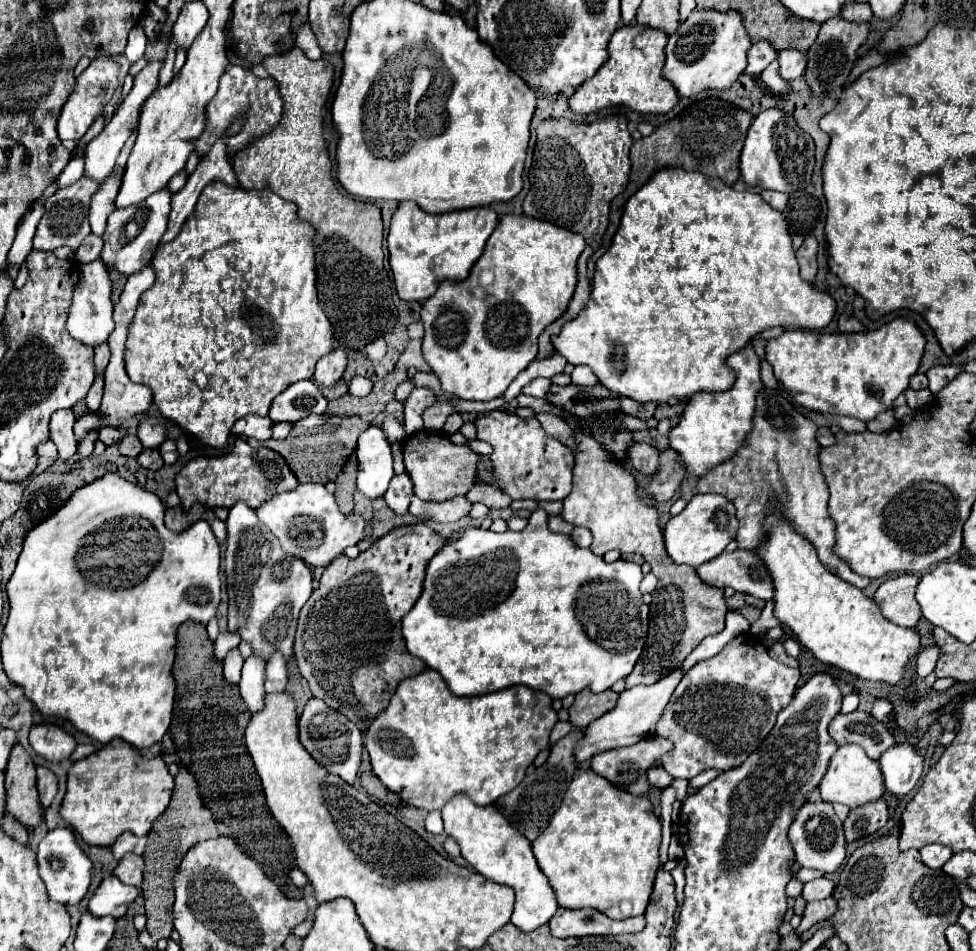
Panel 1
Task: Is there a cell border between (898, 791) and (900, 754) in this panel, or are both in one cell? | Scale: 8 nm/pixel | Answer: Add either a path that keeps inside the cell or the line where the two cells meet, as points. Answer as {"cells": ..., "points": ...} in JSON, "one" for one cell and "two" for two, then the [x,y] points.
{"cells":"one","points":[[895,773]]}

